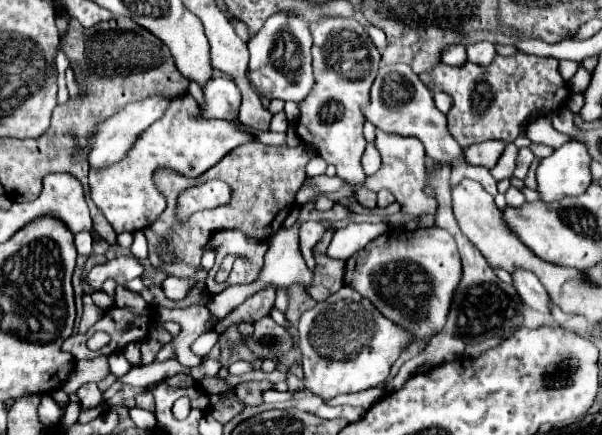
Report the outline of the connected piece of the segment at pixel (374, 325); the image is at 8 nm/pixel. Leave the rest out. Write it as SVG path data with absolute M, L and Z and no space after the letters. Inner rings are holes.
M344 285L300 317L298 347L302 349L304 387L322 397L324 403L336 395L378 387L386 381L392 363L408 343L410 333L382 317L382 313L366 297ZM348 351L352 351L352 355Z

